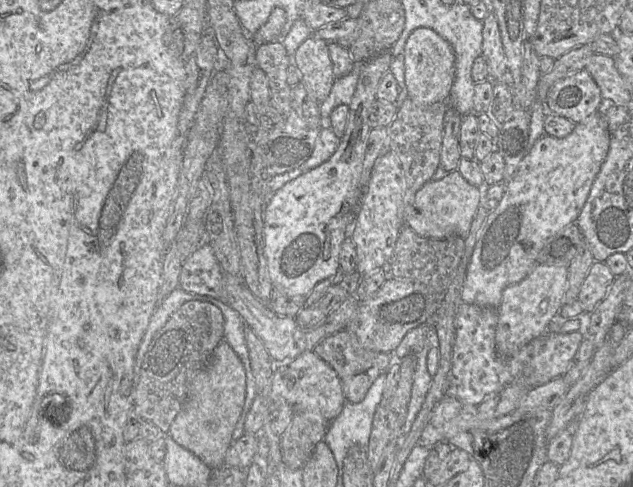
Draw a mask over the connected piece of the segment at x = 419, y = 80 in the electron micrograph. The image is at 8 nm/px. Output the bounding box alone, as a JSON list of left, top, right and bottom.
[402,27,455,105]

